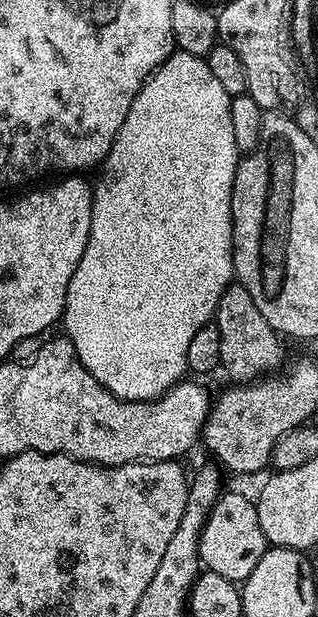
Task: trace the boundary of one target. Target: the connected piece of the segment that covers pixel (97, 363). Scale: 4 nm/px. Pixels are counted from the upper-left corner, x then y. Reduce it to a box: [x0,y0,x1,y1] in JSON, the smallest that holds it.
[63,50,238,400]

